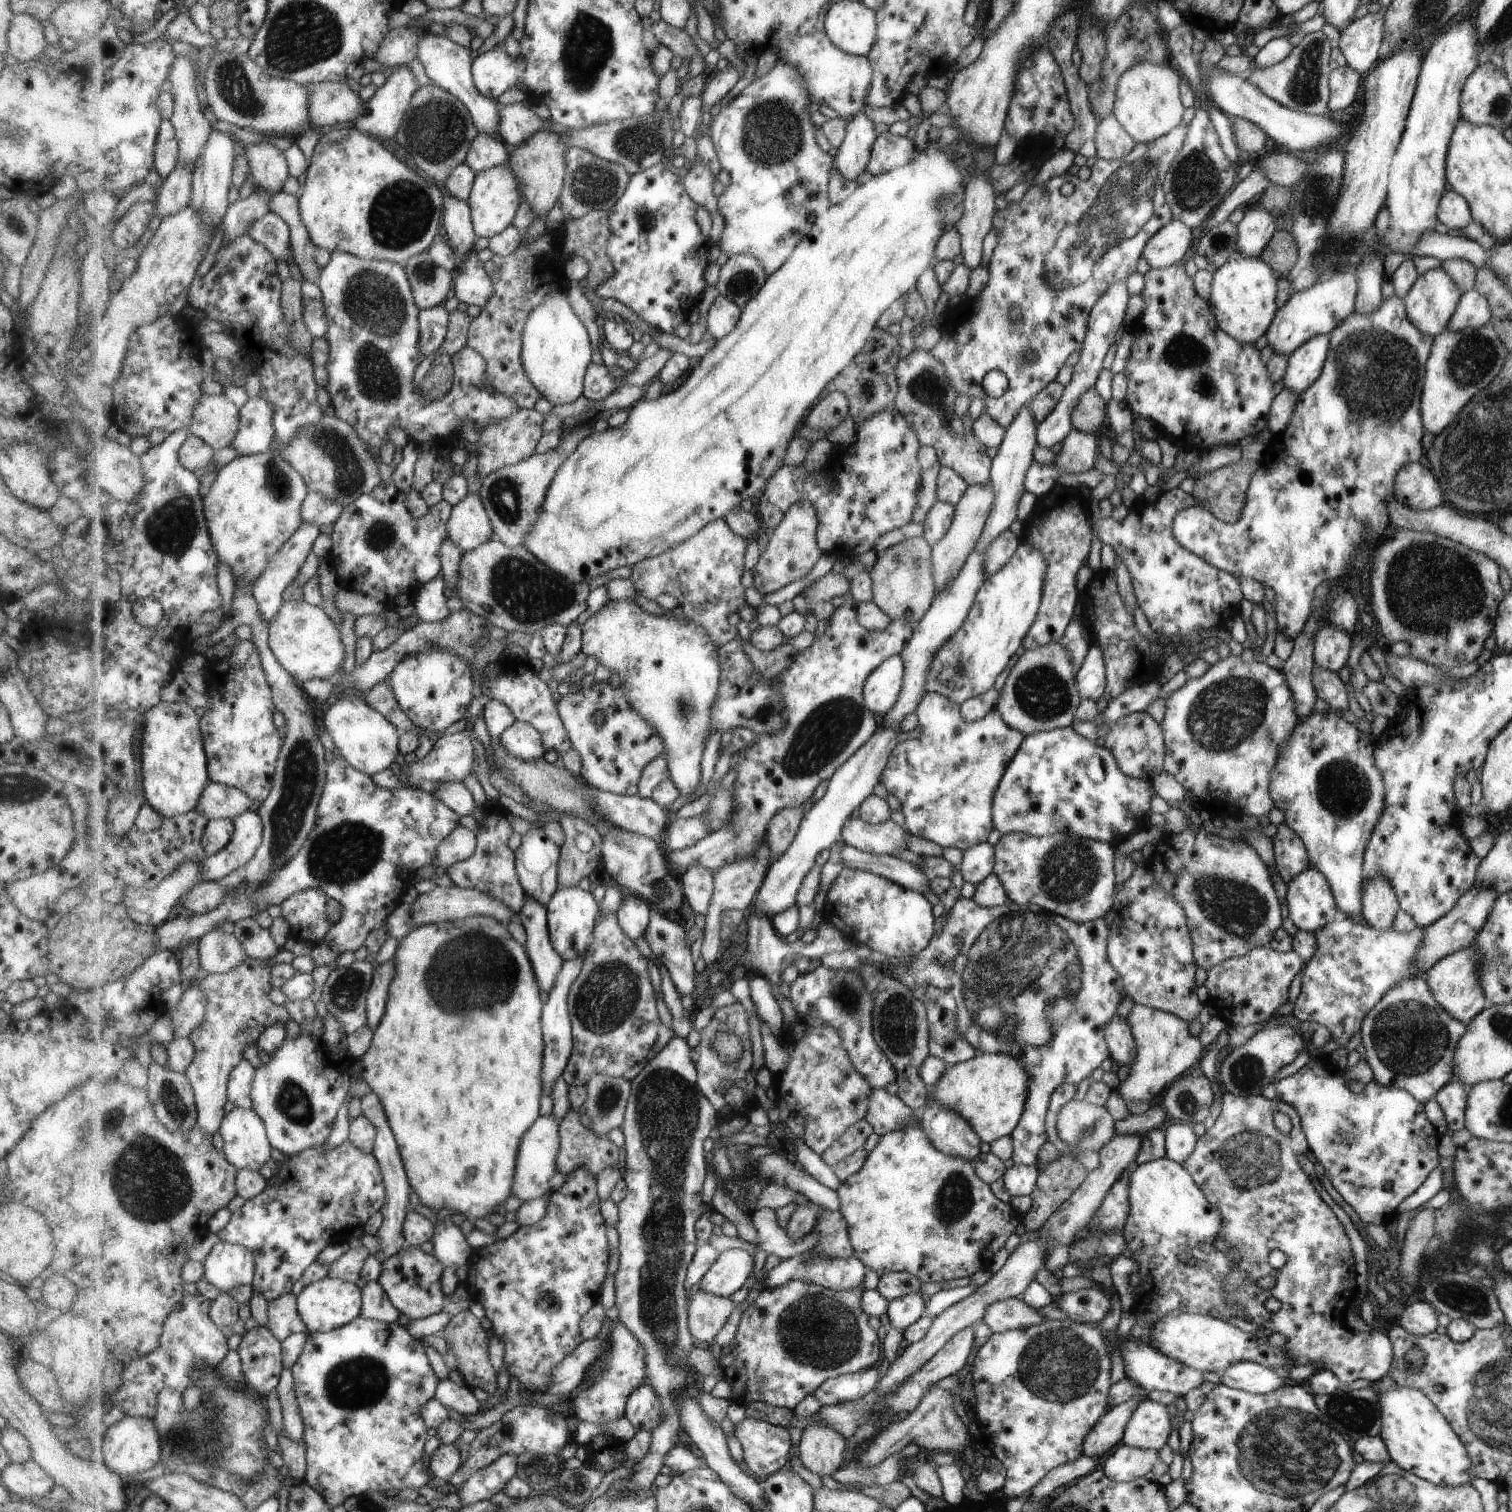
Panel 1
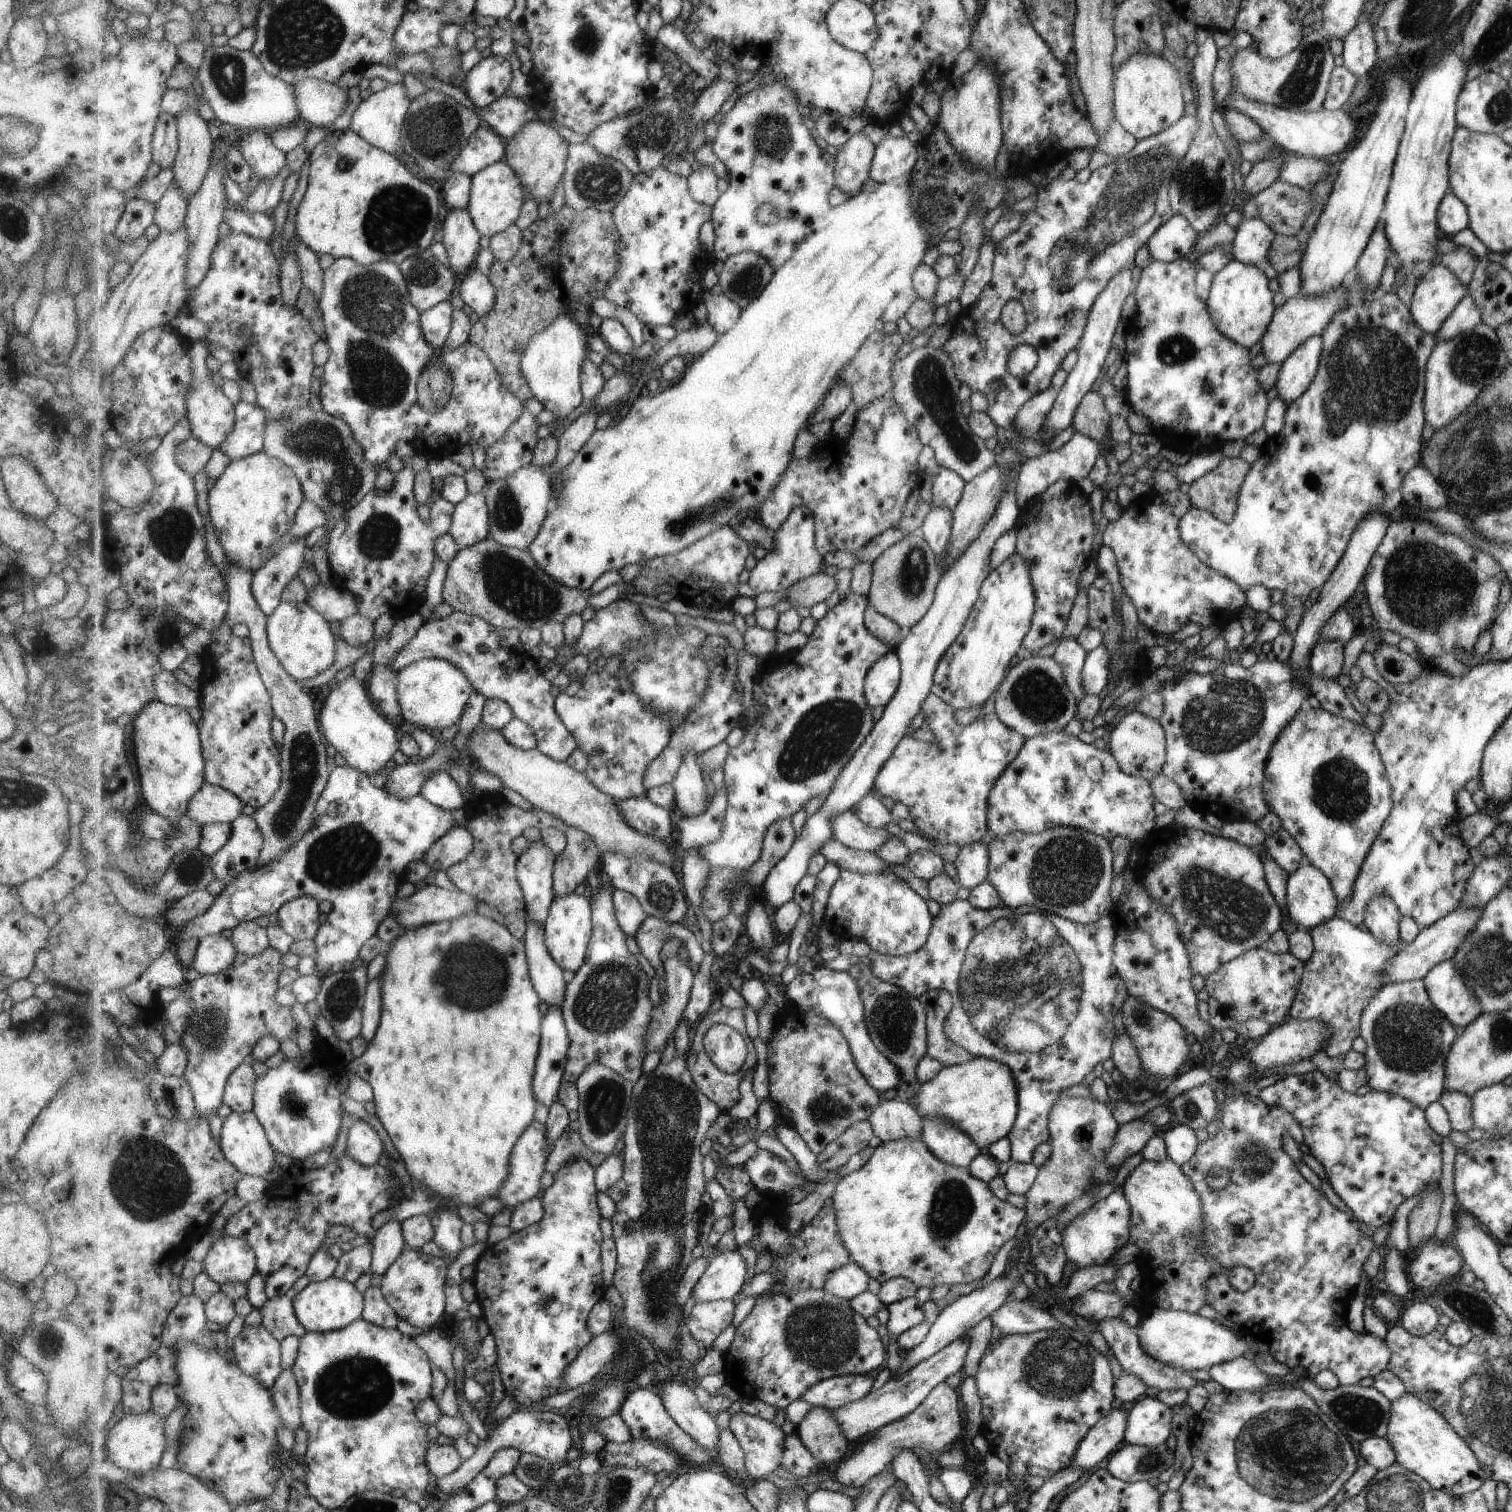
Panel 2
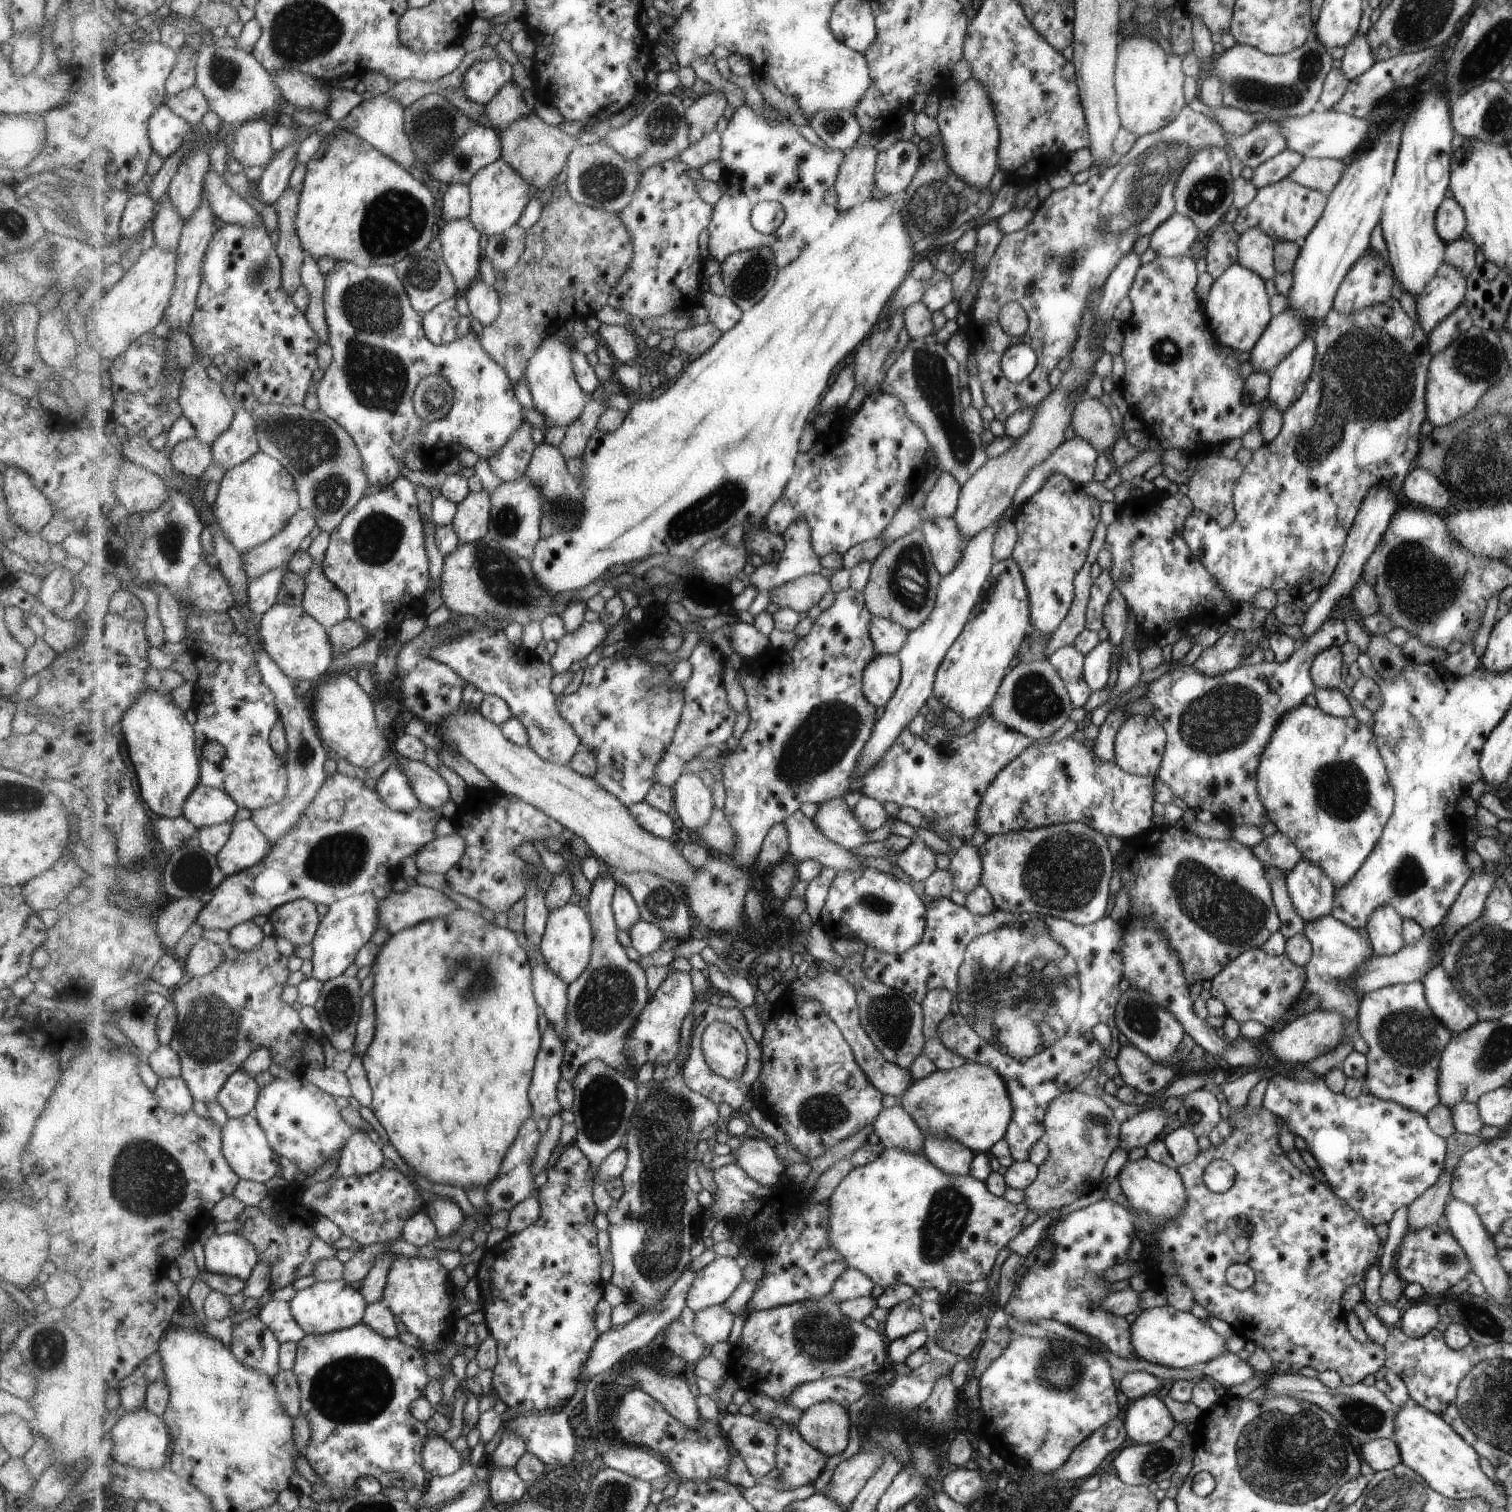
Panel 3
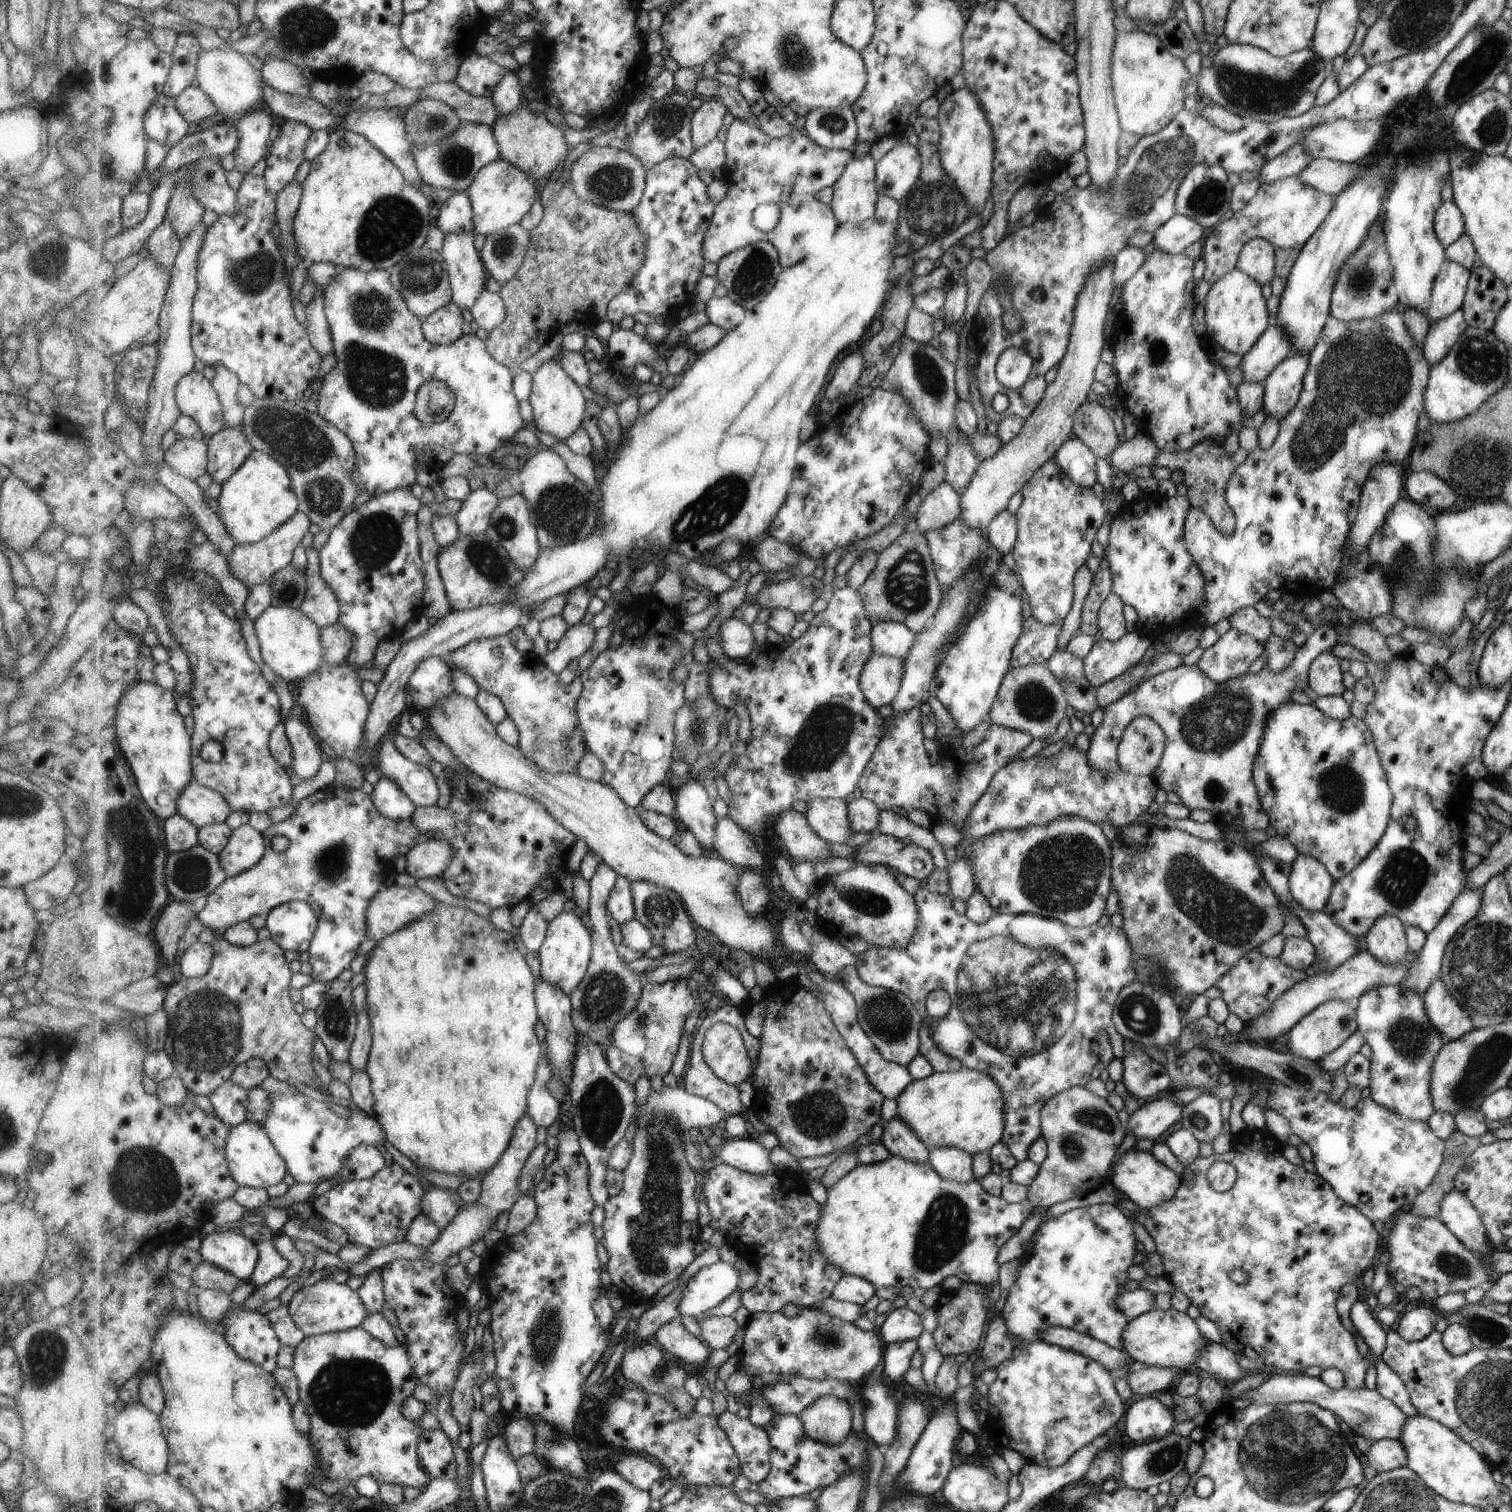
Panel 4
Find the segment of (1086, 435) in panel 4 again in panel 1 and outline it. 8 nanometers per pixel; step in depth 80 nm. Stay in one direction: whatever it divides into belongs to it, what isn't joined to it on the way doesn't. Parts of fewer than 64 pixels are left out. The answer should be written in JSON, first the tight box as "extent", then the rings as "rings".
{"extent":[1071,386,1105,432],"rings":[[[1089,386],[1077,400],[1071,410],[1072,429],[1081,432],[1097,432],[1105,418],[1105,402],[1103,398]]]}

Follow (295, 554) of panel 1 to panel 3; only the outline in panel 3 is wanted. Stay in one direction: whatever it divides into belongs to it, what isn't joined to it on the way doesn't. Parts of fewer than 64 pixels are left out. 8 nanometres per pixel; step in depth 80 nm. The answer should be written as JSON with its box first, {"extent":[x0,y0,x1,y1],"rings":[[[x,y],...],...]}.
{"extent":[249,564,289,617],"rings":[[[288,564],[277,569],[270,570],[263,577],[252,579],[249,582],[250,608],[262,617],[277,603],[279,589],[285,573],[289,571]]]}

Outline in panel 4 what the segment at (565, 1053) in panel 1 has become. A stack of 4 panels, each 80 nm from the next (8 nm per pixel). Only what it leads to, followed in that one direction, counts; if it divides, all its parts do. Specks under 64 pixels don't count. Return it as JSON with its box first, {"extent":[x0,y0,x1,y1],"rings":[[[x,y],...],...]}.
{"extent":[528,1042,562,1129],"rings":[[[543,1042],[543,1054],[536,1074],[536,1081],[528,1096],[528,1115],[533,1117],[537,1126],[545,1129],[557,1124],[557,1118],[562,1114],[560,1102],[547,1090],[547,1082],[556,1075],[548,1057],[548,1043]]]}

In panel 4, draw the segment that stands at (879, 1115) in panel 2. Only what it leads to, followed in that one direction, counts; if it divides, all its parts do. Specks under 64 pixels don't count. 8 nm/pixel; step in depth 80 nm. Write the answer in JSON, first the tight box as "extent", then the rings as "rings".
{"extent":[881,1116,928,1163],"rings":[[[894,1116],[887,1124],[882,1126],[884,1130],[881,1142],[883,1142],[893,1155],[914,1163],[928,1162],[927,1148],[925,1148],[925,1145],[900,1118]]]}

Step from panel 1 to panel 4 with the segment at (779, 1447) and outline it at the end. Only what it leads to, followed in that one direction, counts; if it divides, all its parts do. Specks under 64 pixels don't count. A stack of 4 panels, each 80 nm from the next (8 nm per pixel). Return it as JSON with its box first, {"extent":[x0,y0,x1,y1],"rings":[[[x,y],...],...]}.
{"extent":[718,1411,772,1482],"rings":[[[728,1411],[718,1418],[738,1452],[742,1474],[750,1482],[765,1480],[772,1469],[771,1441],[767,1429]]]}

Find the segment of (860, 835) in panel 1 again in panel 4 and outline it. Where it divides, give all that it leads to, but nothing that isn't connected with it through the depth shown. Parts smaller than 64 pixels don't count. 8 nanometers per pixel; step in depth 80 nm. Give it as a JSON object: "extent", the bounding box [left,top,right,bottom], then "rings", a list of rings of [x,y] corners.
{"extent":[805,798,855,844],"rings":[[[818,798],[808,803],[805,814],[811,828],[831,844],[845,844],[855,827],[848,817],[848,802],[841,799]]]}

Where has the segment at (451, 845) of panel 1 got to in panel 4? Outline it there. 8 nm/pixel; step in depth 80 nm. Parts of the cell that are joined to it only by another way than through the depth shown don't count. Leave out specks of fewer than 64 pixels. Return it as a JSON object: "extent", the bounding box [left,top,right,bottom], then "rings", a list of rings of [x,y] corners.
{"extent":[405,839,454,878],"rings":[[[425,839],[415,845],[406,856],[405,872],[413,878],[435,878],[441,877],[447,870],[454,852],[452,846],[447,842],[437,839]]]}

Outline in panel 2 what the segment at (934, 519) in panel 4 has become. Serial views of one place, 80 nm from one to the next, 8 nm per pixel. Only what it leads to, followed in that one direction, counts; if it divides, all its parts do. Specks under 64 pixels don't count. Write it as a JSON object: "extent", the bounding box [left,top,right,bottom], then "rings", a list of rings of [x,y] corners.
{"extent":[931,468,965,510],"rings":[[[941,468],[934,477],[931,488],[932,506],[952,510],[961,497],[965,483],[955,472]]]}

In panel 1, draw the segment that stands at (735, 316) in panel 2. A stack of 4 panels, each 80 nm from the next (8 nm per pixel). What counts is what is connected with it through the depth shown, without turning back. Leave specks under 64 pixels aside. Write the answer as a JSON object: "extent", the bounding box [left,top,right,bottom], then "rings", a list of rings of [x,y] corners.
{"extent":[707,295,742,341],"rings":[[[718,295],[712,302],[708,312],[707,330],[715,336],[717,341],[725,338],[739,324],[742,310],[741,307],[737,306],[727,296]]]}

